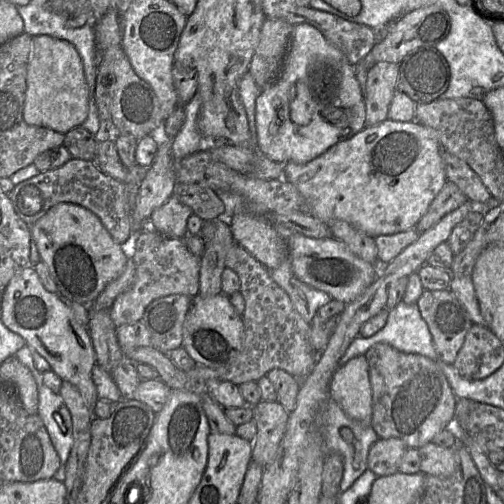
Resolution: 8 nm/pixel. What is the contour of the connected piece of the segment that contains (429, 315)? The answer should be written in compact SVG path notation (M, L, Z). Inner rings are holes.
M449 289L424 290L416 304L428 325L439 358L445 363L453 365L466 334L473 325L468 311Z

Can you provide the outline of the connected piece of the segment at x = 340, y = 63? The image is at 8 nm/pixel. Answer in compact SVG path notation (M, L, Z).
M293 26L277 80L256 98L257 150L270 160L305 164L366 128L362 89L354 65L314 26Z

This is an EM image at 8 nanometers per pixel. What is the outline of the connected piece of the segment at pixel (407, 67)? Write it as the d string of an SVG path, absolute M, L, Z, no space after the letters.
M434 46L411 51L398 65L396 91L408 95L416 103L438 99L449 86L449 62Z

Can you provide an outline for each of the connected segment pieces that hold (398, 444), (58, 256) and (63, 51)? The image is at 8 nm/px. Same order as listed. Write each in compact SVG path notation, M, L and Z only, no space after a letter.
M379 438L369 450L368 468L378 477L395 474L407 449L399 438Z
M59 203L31 226L32 240L64 301L90 305L123 272L127 249L116 243L98 216L72 203Z
M46 35L32 38L26 84L23 119L28 124L49 128L65 135L86 120L89 86L81 58L68 41Z

